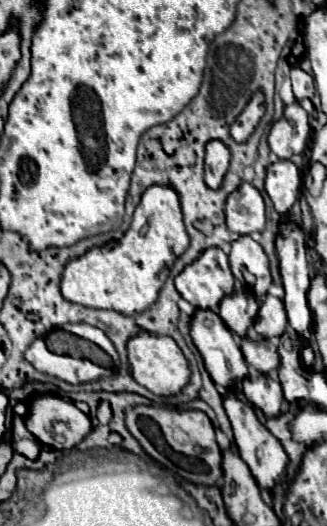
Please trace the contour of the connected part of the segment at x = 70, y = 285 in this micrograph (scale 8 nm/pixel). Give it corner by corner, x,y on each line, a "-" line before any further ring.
150,185
134,211
130,229
118,245
100,245
66,263
62,273
64,299
96,309
116,309
126,315
148,309
162,289
174,259
188,247
190,239
182,221
180,197
172,187

